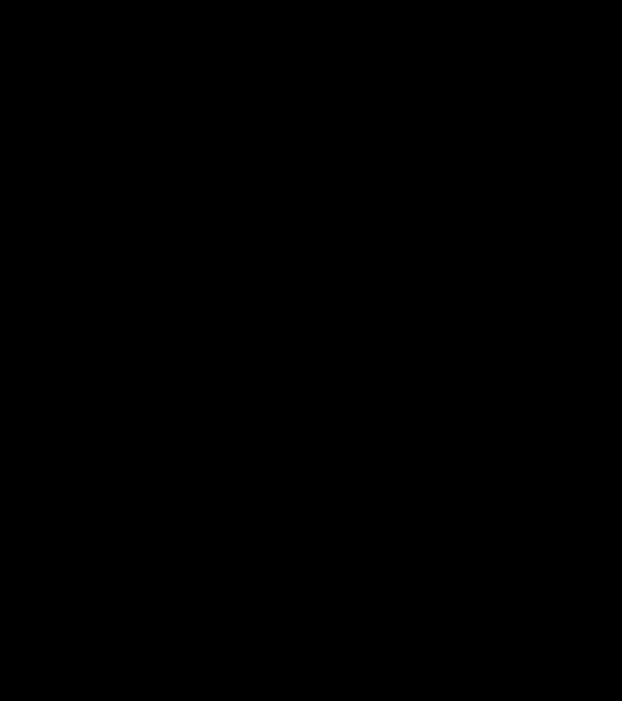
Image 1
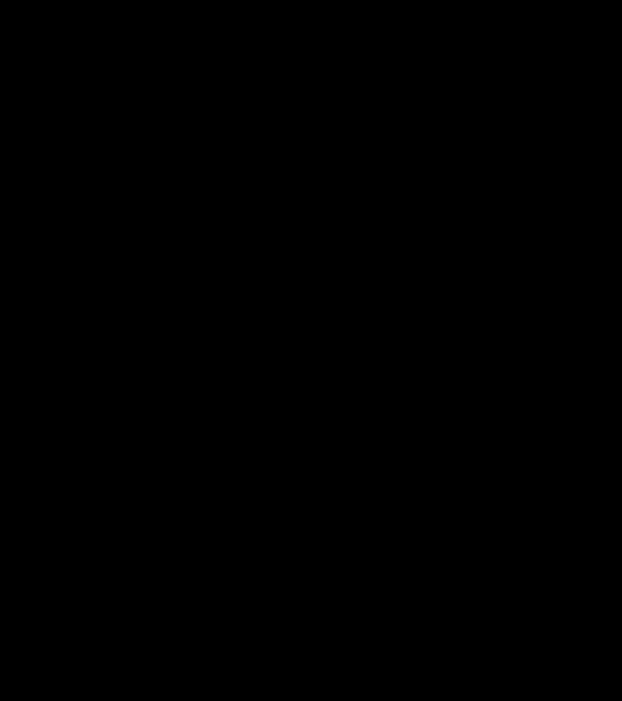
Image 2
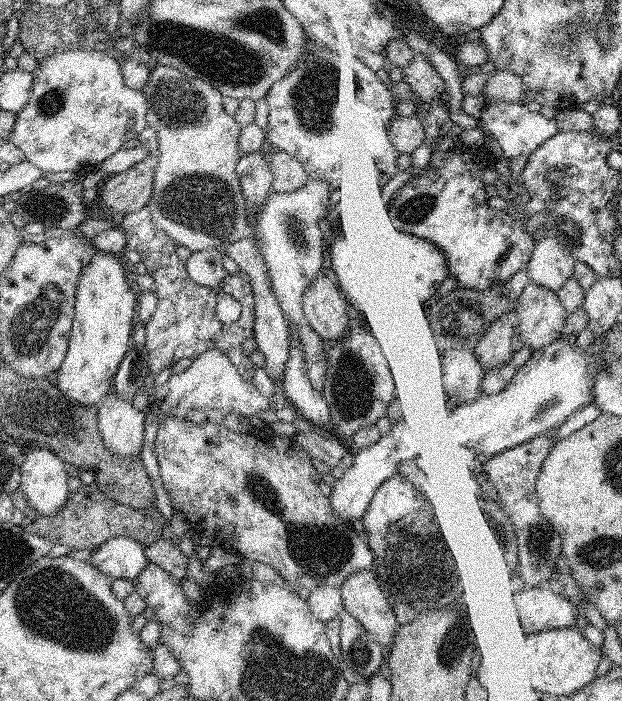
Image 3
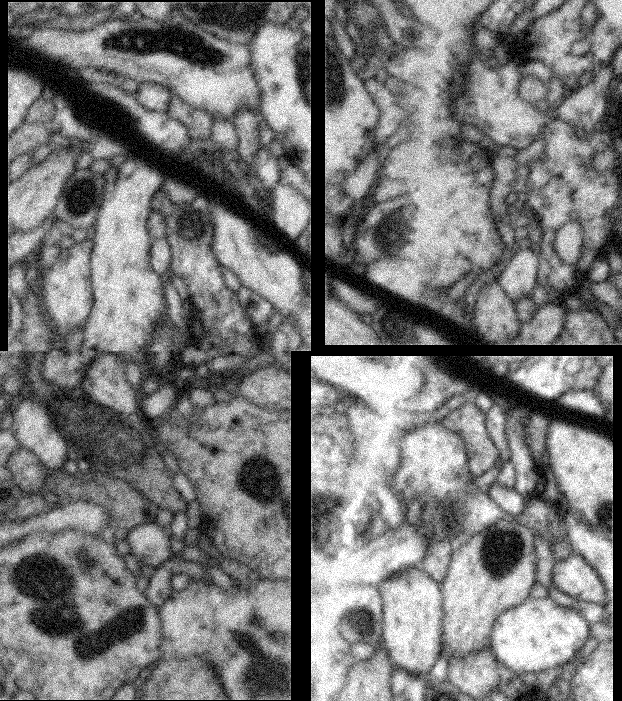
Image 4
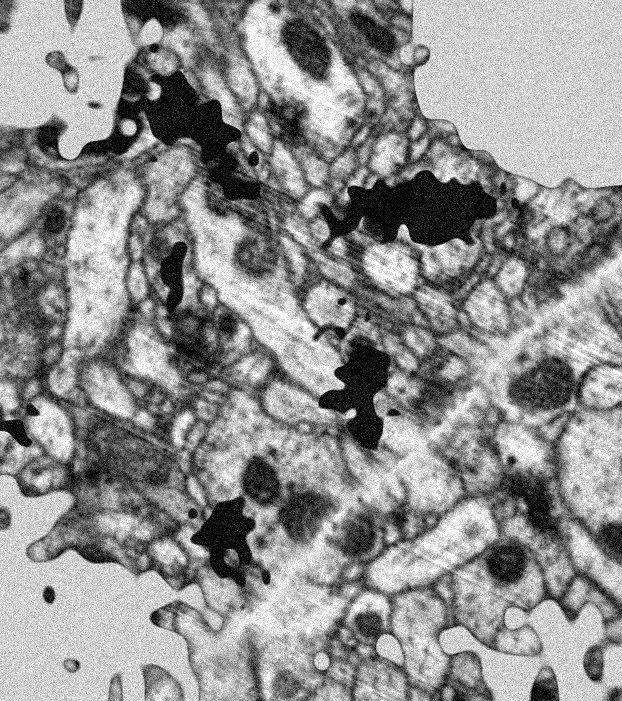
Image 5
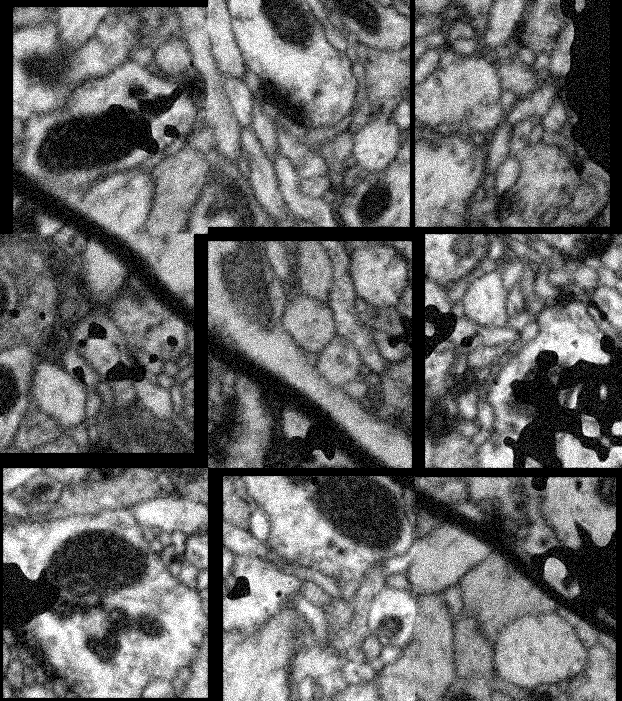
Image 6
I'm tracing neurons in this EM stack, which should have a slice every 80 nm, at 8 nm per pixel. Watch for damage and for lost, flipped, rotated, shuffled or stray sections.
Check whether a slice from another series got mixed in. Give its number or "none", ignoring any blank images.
none

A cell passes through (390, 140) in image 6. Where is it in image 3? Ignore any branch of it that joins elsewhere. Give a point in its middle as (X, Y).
(407, 134)

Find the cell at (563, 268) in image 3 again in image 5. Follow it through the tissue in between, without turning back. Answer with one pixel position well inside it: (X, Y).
(513, 275)

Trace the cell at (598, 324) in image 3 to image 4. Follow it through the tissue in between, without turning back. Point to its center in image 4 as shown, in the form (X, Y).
(548, 324)

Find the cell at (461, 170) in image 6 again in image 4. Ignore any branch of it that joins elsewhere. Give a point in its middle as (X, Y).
(441, 203)

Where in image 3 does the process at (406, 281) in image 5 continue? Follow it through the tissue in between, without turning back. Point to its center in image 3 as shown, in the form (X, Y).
(417, 269)

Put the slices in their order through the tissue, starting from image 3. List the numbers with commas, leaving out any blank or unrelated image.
3, 4, 5, 6

